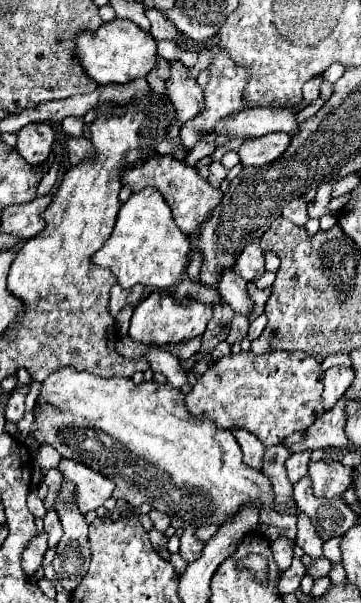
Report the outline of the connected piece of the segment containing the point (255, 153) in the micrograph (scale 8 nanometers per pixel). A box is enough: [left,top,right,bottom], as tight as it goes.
[238,132,292,166]

